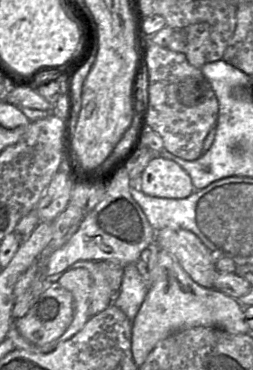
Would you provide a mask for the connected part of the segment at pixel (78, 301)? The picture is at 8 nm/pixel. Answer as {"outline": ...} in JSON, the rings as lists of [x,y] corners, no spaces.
{"outline":[[[79,267],[67,270],[59,278],[58,283],[73,295],[74,315],[71,324],[64,334],[55,340],[55,343],[57,343],[56,347],[73,337],[91,318],[88,309],[92,279],[90,272],[86,268]]]}

